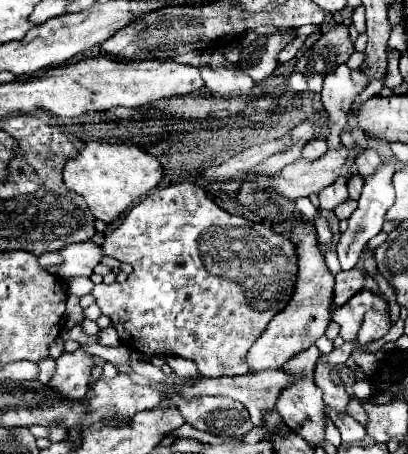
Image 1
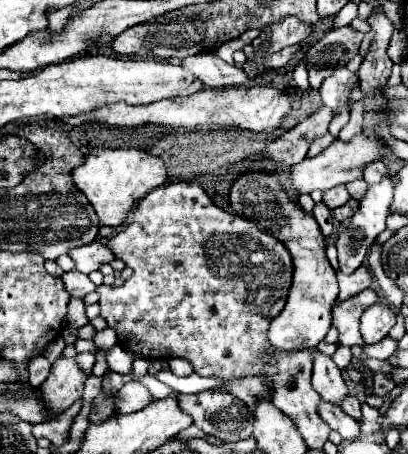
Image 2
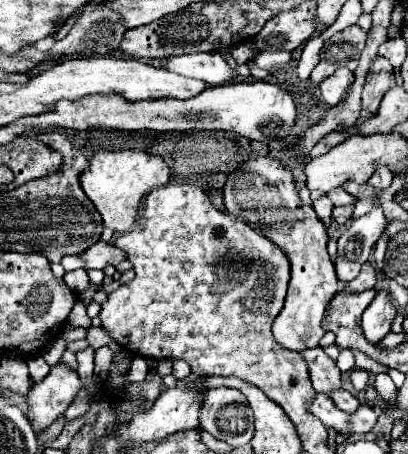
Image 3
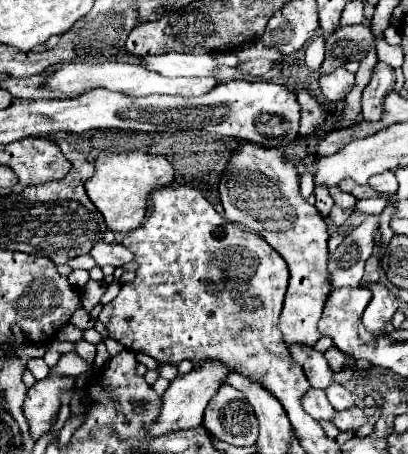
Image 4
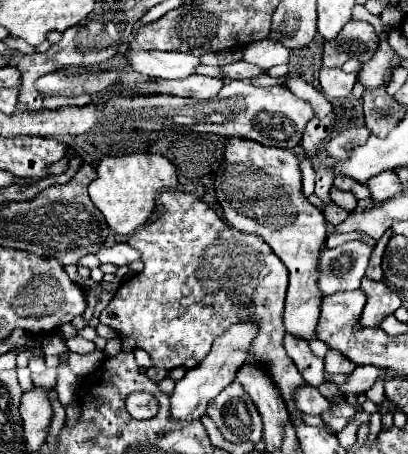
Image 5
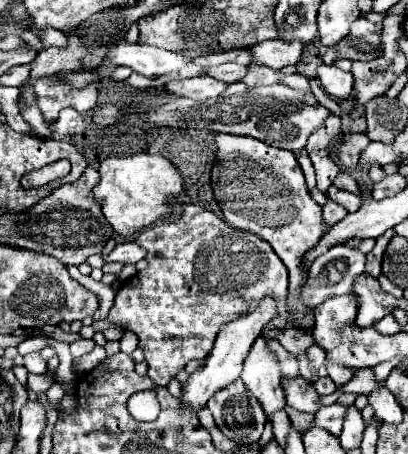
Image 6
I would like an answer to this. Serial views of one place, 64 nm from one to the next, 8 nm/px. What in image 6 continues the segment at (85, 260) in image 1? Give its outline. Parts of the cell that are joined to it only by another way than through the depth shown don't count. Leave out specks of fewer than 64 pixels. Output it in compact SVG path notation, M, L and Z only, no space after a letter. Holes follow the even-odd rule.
M136 242L118 244L108 256L106 262L122 262L122 264L136 264L146 256L146 250L140 248Z

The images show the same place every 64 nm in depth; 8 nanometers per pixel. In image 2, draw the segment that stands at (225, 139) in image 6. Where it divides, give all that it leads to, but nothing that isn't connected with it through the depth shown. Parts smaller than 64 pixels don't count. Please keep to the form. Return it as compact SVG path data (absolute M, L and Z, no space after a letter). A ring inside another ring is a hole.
M250 170L236 176L230 186L228 196L230 208L234 214L256 220L256 224L272 232L290 252L294 272L292 272L292 286L288 292L288 300L284 310L272 320L268 330L268 340L278 350L308 350L316 348L320 340L324 340L326 332L330 330L330 314L332 304L338 298L338 282L336 270L332 270L326 258L326 244L320 232L318 222L312 214L308 214L298 202L290 200L288 192L282 188L282 182L276 174L264 174L264 170Z

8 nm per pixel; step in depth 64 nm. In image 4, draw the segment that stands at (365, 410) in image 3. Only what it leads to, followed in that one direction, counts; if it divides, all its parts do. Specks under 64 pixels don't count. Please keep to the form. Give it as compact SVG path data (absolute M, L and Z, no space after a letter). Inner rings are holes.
M352 406L348 410L342 410L342 412L336 412L332 424L338 428L338 430L358 430L368 418L364 416L364 410L358 408L358 406Z

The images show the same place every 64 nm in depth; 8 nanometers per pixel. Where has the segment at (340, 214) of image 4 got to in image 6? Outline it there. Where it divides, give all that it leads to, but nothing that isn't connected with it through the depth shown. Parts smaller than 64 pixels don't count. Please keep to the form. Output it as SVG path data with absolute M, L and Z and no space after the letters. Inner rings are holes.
M328 200L328 202L324 204L324 208L322 208L322 220L324 220L324 224L328 224L328 226L334 226L334 224L340 222L346 214L348 214L346 208L340 206L340 204L336 204L334 200Z

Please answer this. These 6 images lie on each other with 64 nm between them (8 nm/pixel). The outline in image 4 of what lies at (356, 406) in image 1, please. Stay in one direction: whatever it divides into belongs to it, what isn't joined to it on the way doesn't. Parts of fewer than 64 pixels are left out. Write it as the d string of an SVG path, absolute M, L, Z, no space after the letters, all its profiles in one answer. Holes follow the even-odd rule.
M332 384L332 386L328 386L324 392L326 392L330 404L332 404L336 410L344 410L344 408L354 406L354 400L352 400L350 392L348 392L344 386L340 386L340 384Z

